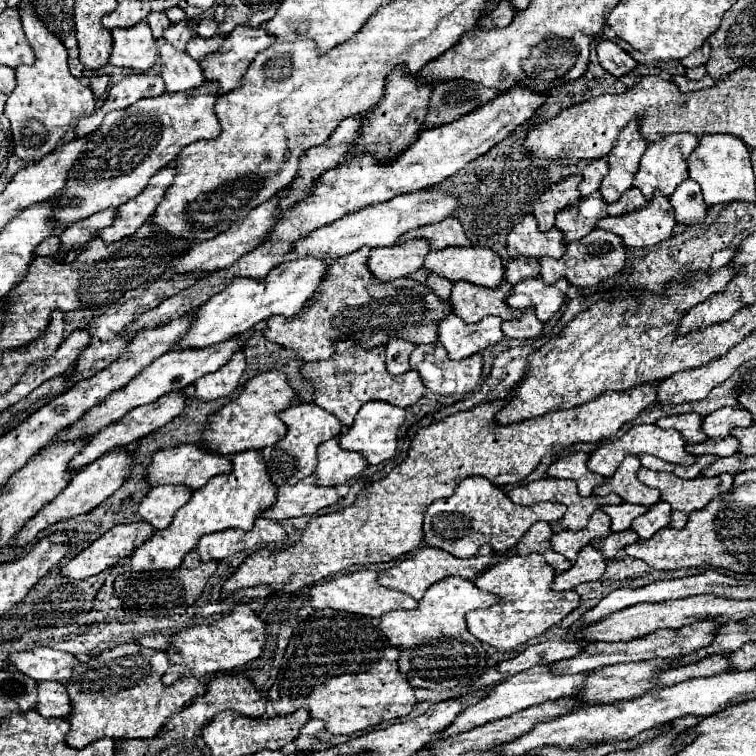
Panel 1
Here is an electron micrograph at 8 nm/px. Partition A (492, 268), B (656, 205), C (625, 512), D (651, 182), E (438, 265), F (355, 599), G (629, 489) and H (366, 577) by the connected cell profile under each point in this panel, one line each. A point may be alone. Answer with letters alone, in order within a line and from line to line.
A E
B
C
D
F H
G

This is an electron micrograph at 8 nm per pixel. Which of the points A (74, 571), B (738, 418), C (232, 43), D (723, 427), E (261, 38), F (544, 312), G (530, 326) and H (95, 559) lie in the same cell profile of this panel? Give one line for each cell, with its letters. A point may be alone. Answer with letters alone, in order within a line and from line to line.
A H
B D
C E
F
G

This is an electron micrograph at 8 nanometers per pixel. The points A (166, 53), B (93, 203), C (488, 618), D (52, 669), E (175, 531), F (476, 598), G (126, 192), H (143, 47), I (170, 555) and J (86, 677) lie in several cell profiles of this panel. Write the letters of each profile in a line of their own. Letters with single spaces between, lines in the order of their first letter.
A
B G
C
D
E I
F
H
J

